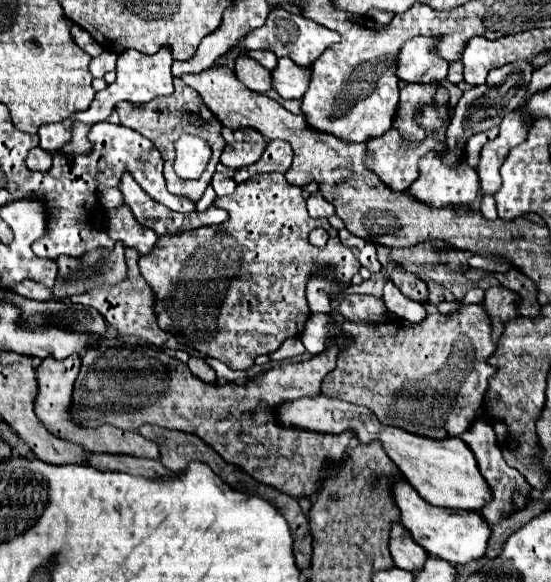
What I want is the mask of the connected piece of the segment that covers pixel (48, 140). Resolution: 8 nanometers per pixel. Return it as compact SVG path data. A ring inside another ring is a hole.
M68 121L64 123L46 123L40 127L40 147L46 151L56 151L64 141L68 141L70 131L68 131Z

